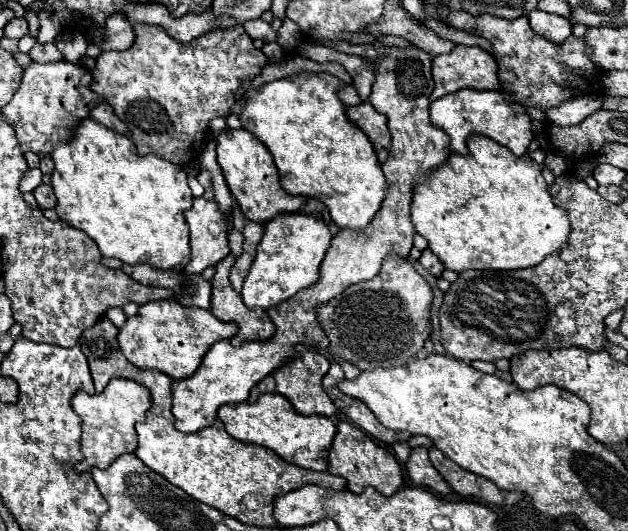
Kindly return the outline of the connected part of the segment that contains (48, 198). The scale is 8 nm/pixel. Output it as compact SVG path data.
M41 184L41 186L37 186L35 192L33 192L33 196L37 198L37 204L39 204L41 210L45 210L45 208L55 208L55 204L57 204L51 184Z

